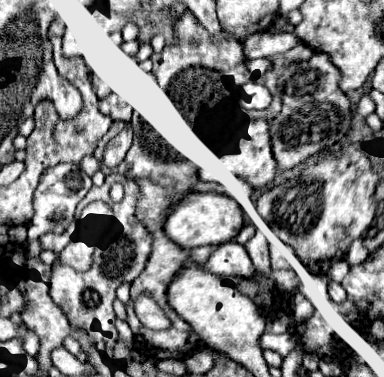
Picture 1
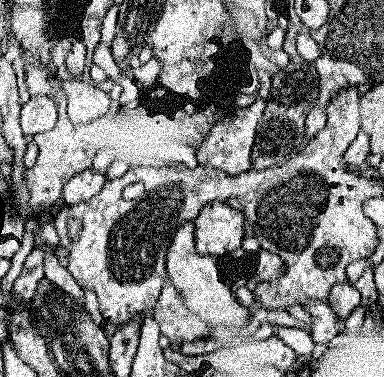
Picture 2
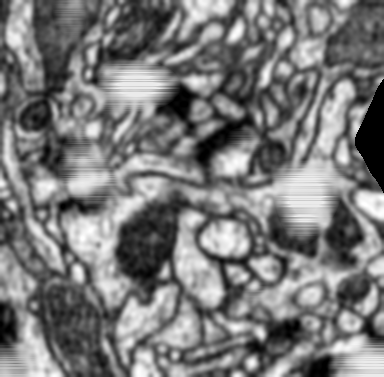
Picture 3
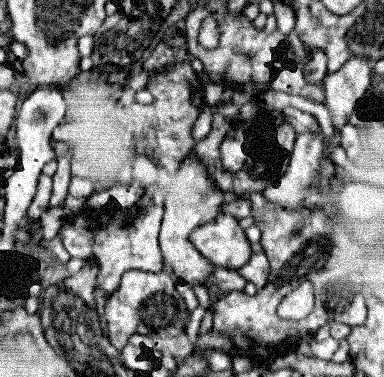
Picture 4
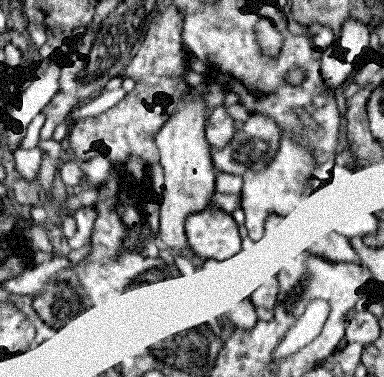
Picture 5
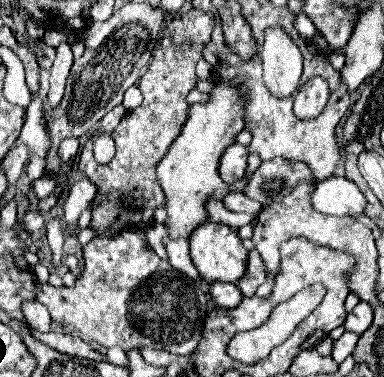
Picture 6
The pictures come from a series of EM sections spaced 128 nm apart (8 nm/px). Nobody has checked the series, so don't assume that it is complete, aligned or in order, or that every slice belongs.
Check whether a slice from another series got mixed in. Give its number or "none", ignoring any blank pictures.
none

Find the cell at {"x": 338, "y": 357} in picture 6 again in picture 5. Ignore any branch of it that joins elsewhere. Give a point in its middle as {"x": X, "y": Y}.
{"x": 350, "y": 357}

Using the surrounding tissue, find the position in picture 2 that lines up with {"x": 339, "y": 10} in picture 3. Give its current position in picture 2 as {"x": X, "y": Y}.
{"x": 335, "y": 2}

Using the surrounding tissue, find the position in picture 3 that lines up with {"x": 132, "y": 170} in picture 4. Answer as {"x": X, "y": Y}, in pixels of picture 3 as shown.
{"x": 122, "y": 167}

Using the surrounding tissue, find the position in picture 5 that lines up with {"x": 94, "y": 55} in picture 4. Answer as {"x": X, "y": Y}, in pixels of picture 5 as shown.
{"x": 91, "y": 41}

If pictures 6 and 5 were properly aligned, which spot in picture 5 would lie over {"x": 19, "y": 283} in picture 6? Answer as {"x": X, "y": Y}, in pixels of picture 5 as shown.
{"x": 23, "y": 255}

